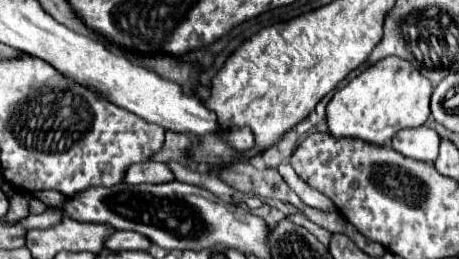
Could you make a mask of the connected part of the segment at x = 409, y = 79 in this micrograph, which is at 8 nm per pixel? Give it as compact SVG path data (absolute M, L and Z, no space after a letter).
M383 58L381 62L365 68L329 100L329 134L337 138L353 136L373 144L387 144L397 130L425 124L431 114L431 92L431 82L415 66L409 66L409 62L405 62L403 58Z

